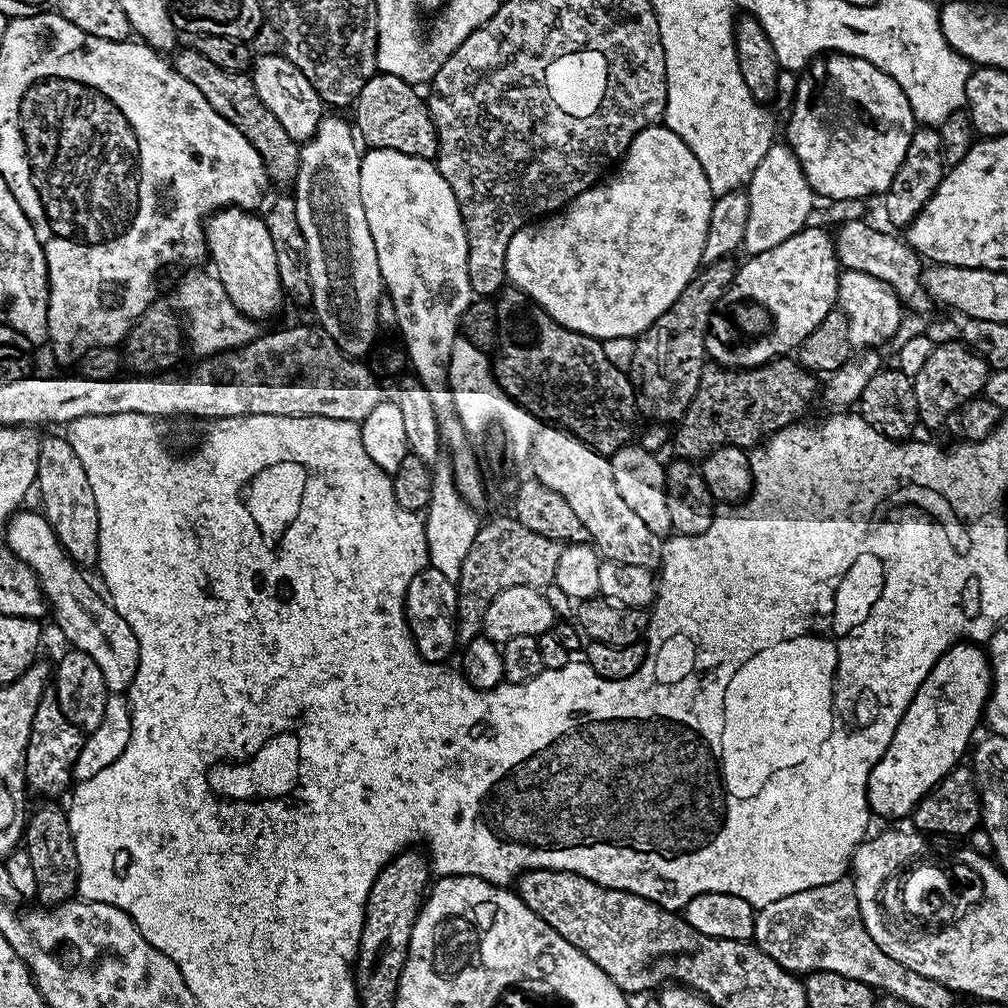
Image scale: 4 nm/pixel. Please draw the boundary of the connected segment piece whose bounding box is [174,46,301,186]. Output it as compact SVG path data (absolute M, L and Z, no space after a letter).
M195 46L182 48L175 53L177 56L176 60L174 59L174 67L178 70L178 74L182 74L182 78L194 82L194 86L198 86L198 90L202 90L206 102L210 102L210 106L214 106L214 110L218 110L218 114L222 114L222 118L226 118L226 122L233 124L246 138L246 142L250 142L250 146L254 146L254 150L258 150L269 181L273 185L295 185L301 145L292 140L290 134L286 134L286 130L282 130L282 122L278 122L278 118L274 118L274 114L270 114L270 110L266 110L262 98L258 98L258 90L254 90L251 75L222 70L222 66L214 66L214 62L210 62L210 58L198 54Z

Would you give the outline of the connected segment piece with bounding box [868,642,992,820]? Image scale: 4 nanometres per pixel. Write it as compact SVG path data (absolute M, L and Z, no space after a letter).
M961 642L953 644L942 654L942 658L938 658L938 662L930 670L930 674L926 674L926 678L922 682L922 686L918 686L918 690L914 694L914 698L910 702L910 706L906 710L906 714L902 714L902 722L898 722L898 730L894 730L894 738L890 738L890 746L886 746L886 754L882 754L882 758L878 758L878 762L870 770L868 775L868 811L873 817L885 816L888 820L900 820L911 817L912 811L916 809L916 803L920 801L927 792L944 777L947 772L952 771L961 763L960 760L964 756L964 751L968 748L968 743L972 740L972 735L976 732L976 727L981 727L982 717L984 715L984 706L988 702L988 693L992 691L992 670L988 663L987 651L979 643Z

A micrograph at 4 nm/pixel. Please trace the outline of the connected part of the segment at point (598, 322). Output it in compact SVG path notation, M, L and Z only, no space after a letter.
M667 126L647 128L632 139L611 175L575 196L559 212L516 231L510 246L506 246L507 283L525 292L554 322L571 332L581 332L601 342L639 337L700 271L713 201L706 170L702 170L702 162L698 162L690 146Z

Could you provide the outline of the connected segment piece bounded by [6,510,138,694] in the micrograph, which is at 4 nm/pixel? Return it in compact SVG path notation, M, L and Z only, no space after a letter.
M17 511L6 525L6 539L10 550L34 570L44 591L44 599L50 609L50 616L56 619L60 632L69 640L71 647L82 654L90 654L94 662L98 662L98 670L102 670L102 678L106 682L109 693L124 694L134 682L134 674L138 670L138 638L134 638L134 630L130 630L130 622L112 608L111 603L84 577L85 569L68 557L68 551L60 545L50 522L43 511Z

